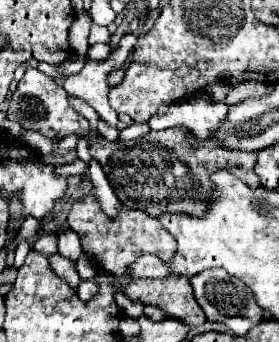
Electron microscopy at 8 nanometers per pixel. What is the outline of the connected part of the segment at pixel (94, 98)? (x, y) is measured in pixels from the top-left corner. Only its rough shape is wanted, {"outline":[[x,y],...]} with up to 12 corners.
{"outline":[[124,35],[104,61],[86,61],[80,73],[62,81],[68,95],[92,105],[108,125],[110,109],[106,77],[124,65],[136,35]]}

